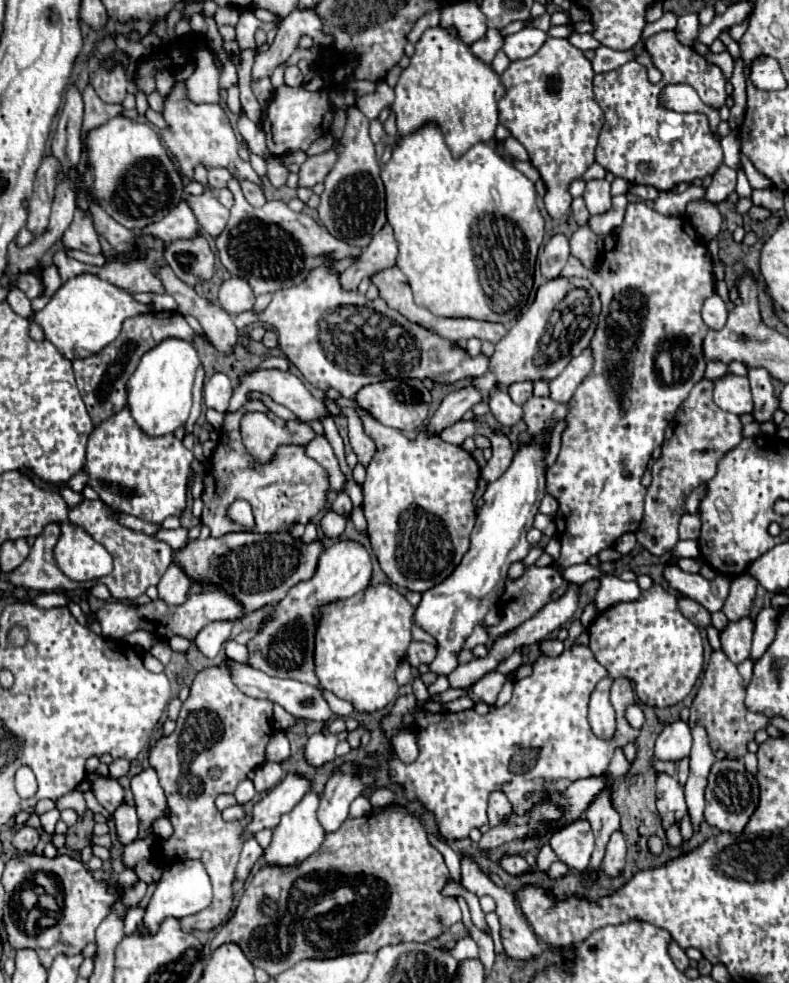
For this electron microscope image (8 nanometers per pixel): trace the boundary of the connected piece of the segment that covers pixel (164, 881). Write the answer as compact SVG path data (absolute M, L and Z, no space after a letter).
M198 859L176 861L164 869L160 885L156 887L156 891L146 907L146 915L144 915L142 923L144 923L144 927L148 927L148 931L156 931L156 927L160 925L160 919L164 919L164 917L182 919L182 917L194 915L196 911L206 909L210 903L212 903L212 883L210 883L204 863Z

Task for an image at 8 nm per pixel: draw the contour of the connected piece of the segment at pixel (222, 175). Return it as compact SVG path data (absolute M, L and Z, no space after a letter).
M216 167L208 169L208 185L210 185L210 187L222 189L228 179L232 179L232 175L230 175L226 169L216 169Z

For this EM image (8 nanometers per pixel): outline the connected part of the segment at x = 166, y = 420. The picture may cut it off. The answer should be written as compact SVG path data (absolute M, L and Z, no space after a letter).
M168 337L144 353L138 369L128 381L128 407L136 423L140 423L148 435L174 433L188 421L192 407L192 385L198 367L200 357L192 341Z

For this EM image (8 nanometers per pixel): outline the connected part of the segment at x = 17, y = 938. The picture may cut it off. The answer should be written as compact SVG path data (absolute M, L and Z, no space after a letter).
M18 853L16 857L12 857L6 863L4 869L4 877L2 877L2 885L6 889L6 899L10 899L18 889L20 883L26 881L28 877L32 877L32 873L48 873L48 875L58 875L60 883L62 883L62 893L64 893L64 905L60 907L60 911L52 911L52 925L46 929L40 929L34 923L34 929L22 929L14 919L12 919L12 911L10 905L4 905L4 923L6 923L6 931L8 931L8 941L12 943L14 949L20 947L32 947L38 951L44 967L52 965L52 959L58 953L66 953L66 955L74 955L74 953L82 953L82 949L94 941L94 933L96 927L114 911L116 903L122 903L124 909L130 909L134 905L138 905L144 895L148 885L144 881L136 881L134 885L114 885L114 881L110 879L94 879L92 873L88 871L88 867L72 857L72 855L56 855L56 857L46 857L46 855L38 855L38 853Z

